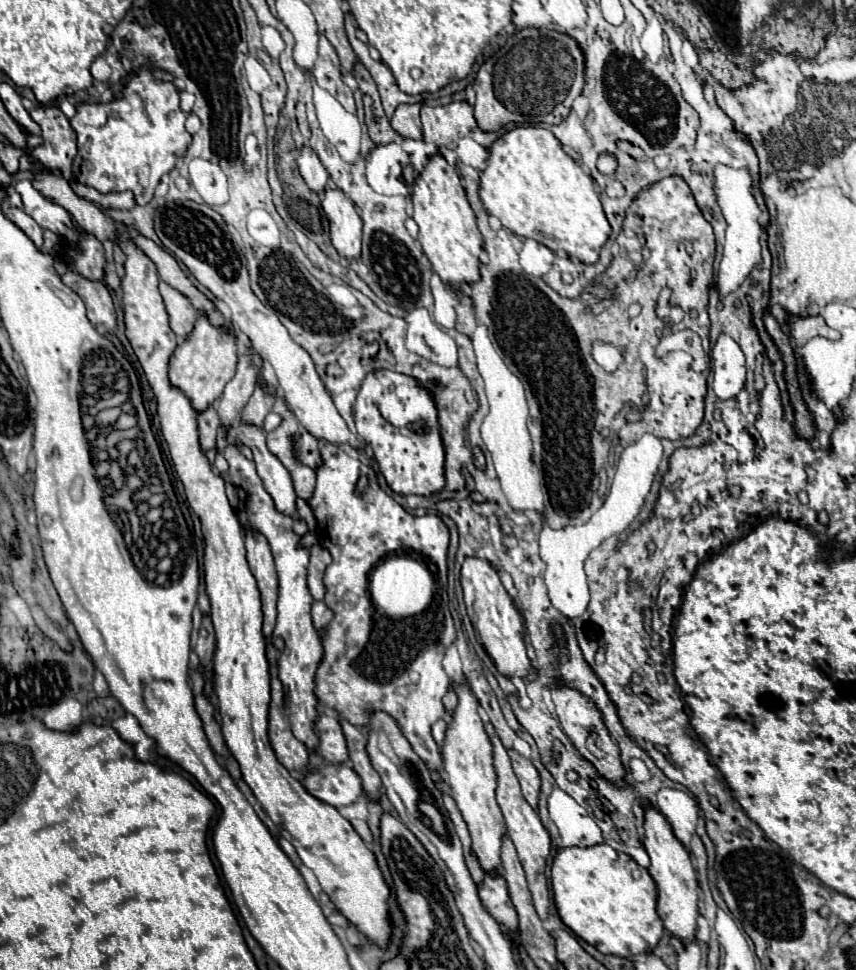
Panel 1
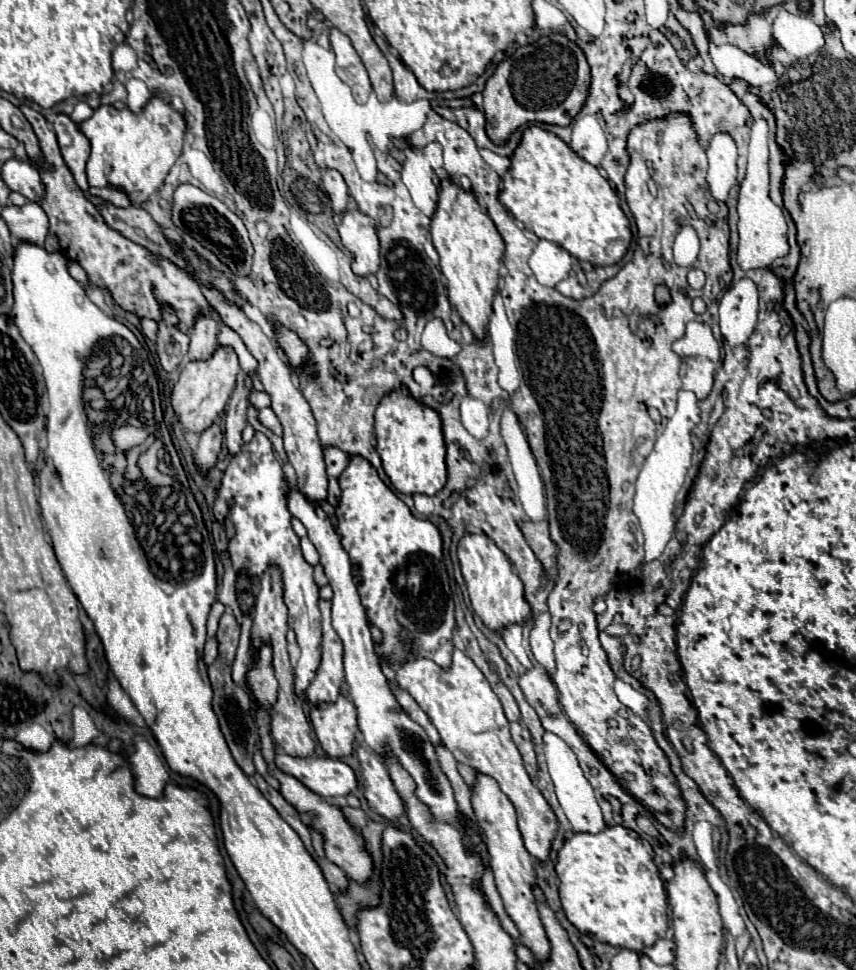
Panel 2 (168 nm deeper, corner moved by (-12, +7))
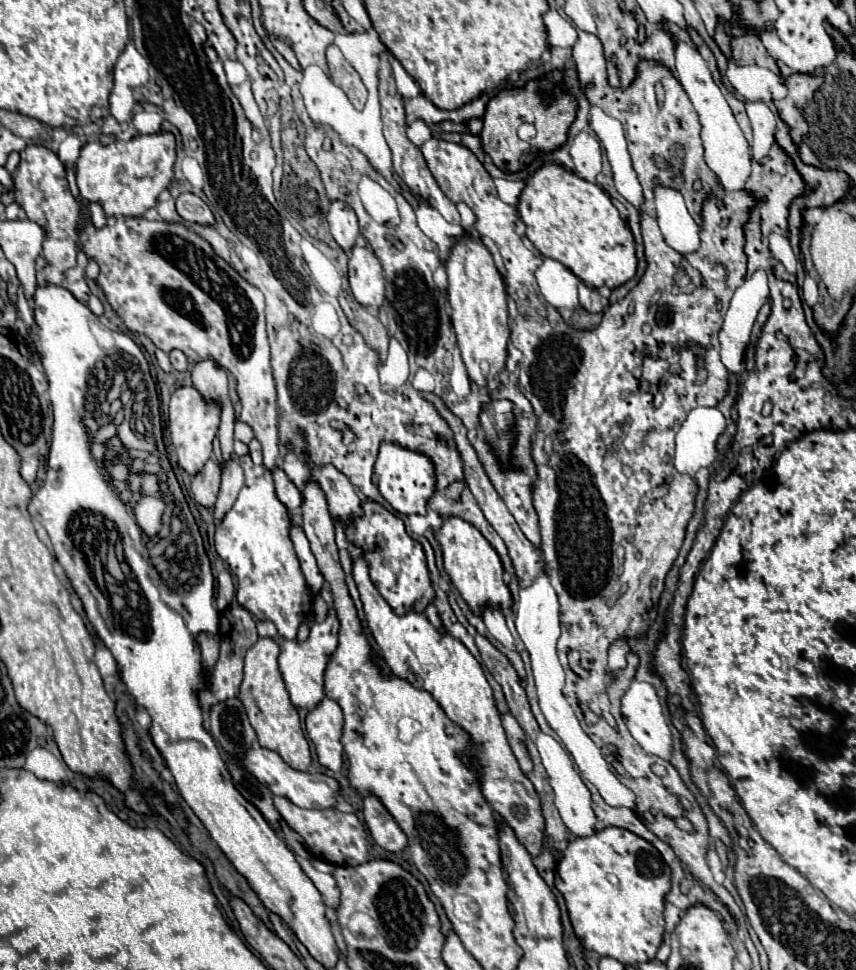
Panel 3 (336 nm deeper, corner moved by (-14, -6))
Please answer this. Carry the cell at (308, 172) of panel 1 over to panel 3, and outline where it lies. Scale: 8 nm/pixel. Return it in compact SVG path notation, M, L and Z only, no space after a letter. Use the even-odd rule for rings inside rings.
M332 201L330 211L328 211L328 225L332 231L332 237L342 249L352 249L356 239L358 239L358 221L354 209L346 201Z

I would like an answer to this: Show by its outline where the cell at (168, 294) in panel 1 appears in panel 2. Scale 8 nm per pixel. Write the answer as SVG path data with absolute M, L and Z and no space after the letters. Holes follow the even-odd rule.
M200 316L190 332L188 358L190 360L208 360L214 354L214 350L218 348L216 334L218 334L218 322L212 320L210 316Z

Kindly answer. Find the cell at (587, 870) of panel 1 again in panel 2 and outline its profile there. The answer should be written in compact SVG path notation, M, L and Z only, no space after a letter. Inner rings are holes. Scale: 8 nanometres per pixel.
M606 826L598 834L574 834L558 852L556 874L560 880L562 908L578 932L634 952L642 952L666 936L666 888L654 864L650 842L634 830Z

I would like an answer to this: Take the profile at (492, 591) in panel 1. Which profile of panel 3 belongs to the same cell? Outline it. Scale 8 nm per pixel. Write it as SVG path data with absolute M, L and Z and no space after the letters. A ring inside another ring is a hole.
M446 517L442 527L436 531L436 539L442 545L444 569L448 571L454 587L460 591L462 599L468 603L472 613L480 615L480 605L484 605L484 601L492 601L492 605L496 605L496 609L500 611L506 611L512 607L512 601L514 601L512 593L502 579L504 575L502 561L496 549L492 549L492 545L484 539L484 535L474 525L458 517Z

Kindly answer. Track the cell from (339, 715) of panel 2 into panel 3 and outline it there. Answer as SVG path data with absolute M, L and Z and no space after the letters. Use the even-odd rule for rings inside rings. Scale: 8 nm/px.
M328 697L306 717L306 731L316 747L318 761L330 771L340 771L344 765L344 747L340 741L342 729L342 709L340 705L336 705L336 701Z

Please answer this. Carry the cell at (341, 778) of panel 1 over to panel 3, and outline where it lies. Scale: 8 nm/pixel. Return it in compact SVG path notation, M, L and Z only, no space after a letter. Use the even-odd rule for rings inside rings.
M250 749L244 757L246 769L262 783L266 785L274 795L290 799L294 805L304 807L304 809L330 809L336 805L336 797L340 791L340 783L324 773L302 773L292 769L282 761L282 757L270 749Z

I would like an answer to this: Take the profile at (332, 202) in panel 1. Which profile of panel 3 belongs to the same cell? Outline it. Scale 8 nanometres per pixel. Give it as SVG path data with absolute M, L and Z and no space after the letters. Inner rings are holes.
M354 245L348 261L350 289L358 303L380 307L384 301L384 277L380 259L368 245Z

